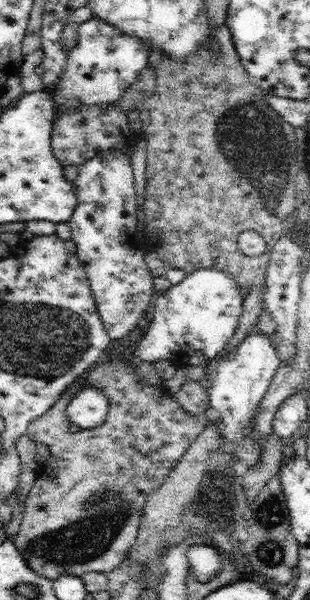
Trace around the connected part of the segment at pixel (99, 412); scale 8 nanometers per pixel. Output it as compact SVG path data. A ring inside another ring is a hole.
M85 387L76 392L66 408L70 423L83 429L83 433L95 432L105 422L108 410L107 395L97 387Z

